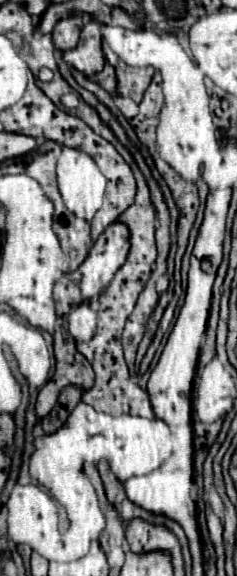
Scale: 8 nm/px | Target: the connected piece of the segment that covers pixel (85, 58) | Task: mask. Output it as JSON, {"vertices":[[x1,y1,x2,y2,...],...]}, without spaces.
{"vertices":[[90,20,82,28,82,36,80,36,78,46,74,50,64,52,64,60,86,76,94,76,94,74,102,72,104,54,102,54,100,42,102,42,100,24,96,20]]}

